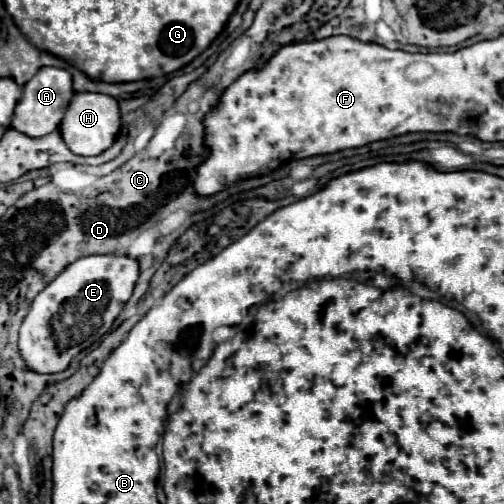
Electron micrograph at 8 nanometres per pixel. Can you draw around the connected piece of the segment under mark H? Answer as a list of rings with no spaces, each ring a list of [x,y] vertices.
[[[94,92],[74,94],[72,104],[68,106],[68,112],[64,114],[64,120],[60,124],[60,132],[62,132],[66,146],[74,154],[80,154],[80,156],[96,156],[108,150],[114,144],[118,130],[120,130],[118,102],[112,96],[94,94]]]

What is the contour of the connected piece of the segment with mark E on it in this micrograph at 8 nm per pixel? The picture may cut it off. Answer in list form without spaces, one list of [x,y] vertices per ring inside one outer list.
[[[86,256],[72,262],[32,302],[20,326],[18,350],[26,366],[38,374],[56,374],[106,332],[132,296],[138,280],[138,262],[128,256]]]

